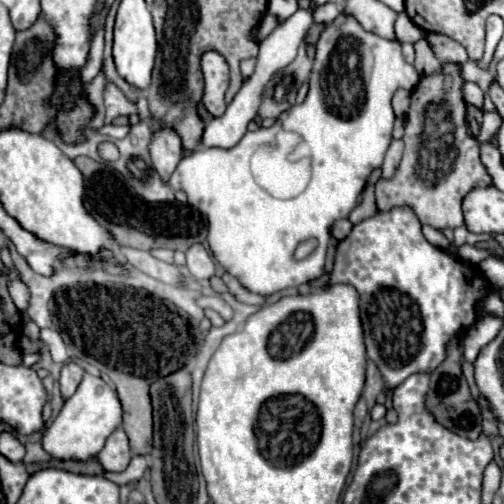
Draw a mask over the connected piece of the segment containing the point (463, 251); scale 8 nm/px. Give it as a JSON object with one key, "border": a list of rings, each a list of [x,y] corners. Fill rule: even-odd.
{"border":[[[462,244],[462,246],[458,246],[458,248],[456,248],[456,254],[458,254],[460,258],[468,260],[468,262],[480,262],[482,258],[486,258],[486,256],[488,256],[488,252],[478,250],[478,248],[470,246],[470,244]],[[478,252],[480,252],[480,256],[478,256]]]}

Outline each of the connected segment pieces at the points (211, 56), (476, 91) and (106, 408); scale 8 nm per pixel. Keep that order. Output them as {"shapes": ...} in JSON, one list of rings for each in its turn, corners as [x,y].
{"shapes":[[[[208,50],[202,54],[200,68],[202,68],[202,76],[204,76],[204,92],[202,92],[200,102],[214,118],[218,118],[224,114],[224,110],[222,110],[224,92],[226,92],[228,80],[230,80],[228,62],[224,60],[224,56],[220,52]]],[[[464,82],[462,86],[462,94],[464,94],[464,100],[476,108],[482,108],[482,102],[484,102],[484,92],[478,88],[478,84],[474,82]]],[[[84,372],[84,380],[78,386],[76,394],[66,400],[60,414],[52,420],[52,424],[46,428],[42,446],[46,452],[50,452],[54,458],[60,460],[90,460],[100,450],[106,438],[122,426],[122,402],[118,398],[118,392],[106,384],[100,376],[92,376],[90,372]]]]}

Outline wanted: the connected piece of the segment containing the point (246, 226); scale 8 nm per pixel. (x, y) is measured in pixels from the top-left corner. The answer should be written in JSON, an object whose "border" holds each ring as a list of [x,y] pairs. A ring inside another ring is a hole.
{"border":[[[340,14],[334,24],[326,26],[326,30],[320,34],[320,40],[316,44],[314,68],[310,74],[310,90],[304,104],[296,104],[288,108],[288,112],[282,112],[272,128],[246,132],[244,138],[230,150],[204,148],[180,160],[170,176],[170,188],[186,192],[188,204],[200,210],[208,227],[210,250],[214,252],[216,260],[228,270],[228,274],[238,278],[238,282],[250,292],[262,296],[280,292],[290,286],[298,288],[304,282],[320,278],[332,224],[338,218],[348,218],[350,210],[356,206],[358,194],[366,186],[366,178],[372,174],[372,170],[382,166],[384,154],[392,142],[394,110],[390,100],[398,88],[414,90],[418,80],[420,76],[414,66],[404,62],[398,40],[384,40],[372,32],[366,32],[352,16]],[[344,42],[356,42],[356,50],[344,48]],[[278,132],[294,134],[296,144],[290,150],[282,150],[280,156],[262,154],[260,146],[266,142],[274,144]],[[304,160],[312,164],[312,174],[308,174],[306,186],[302,170]],[[310,238],[318,240],[316,250],[304,260],[294,262],[292,254],[296,246]]]}

